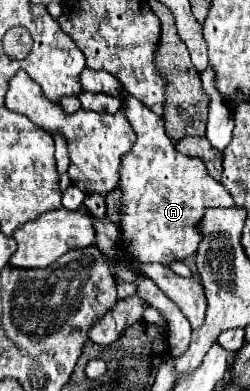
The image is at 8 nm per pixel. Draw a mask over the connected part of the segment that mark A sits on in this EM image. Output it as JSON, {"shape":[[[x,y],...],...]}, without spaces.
{"shape":[[[124,94],[124,112],[138,140],[132,152],[124,156],[120,168],[120,228],[124,238],[130,239],[131,244],[127,247],[131,258],[144,264],[156,262],[168,266],[170,262],[182,261],[198,250],[202,236],[196,226],[204,216],[204,210],[208,206],[234,206],[234,200],[222,182],[208,176],[200,158],[176,152],[174,142],[164,132],[160,116],[128,94]]]}

